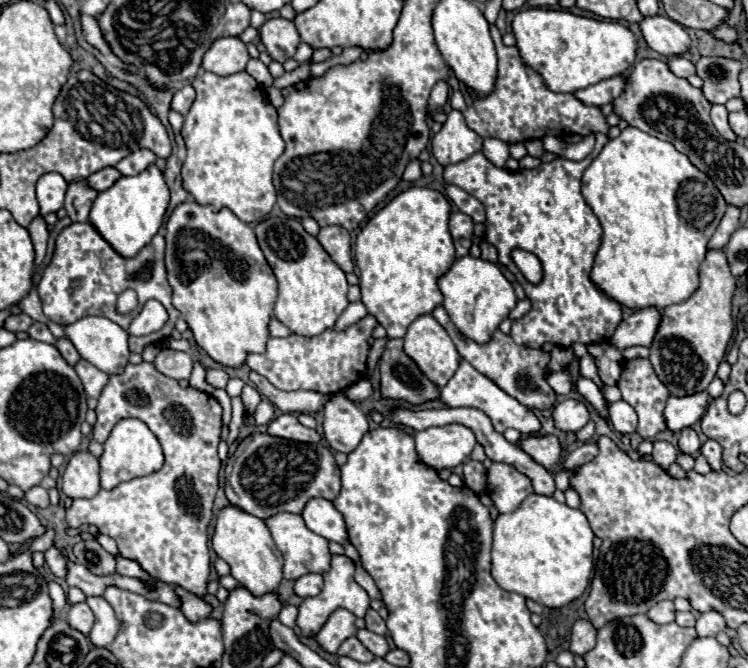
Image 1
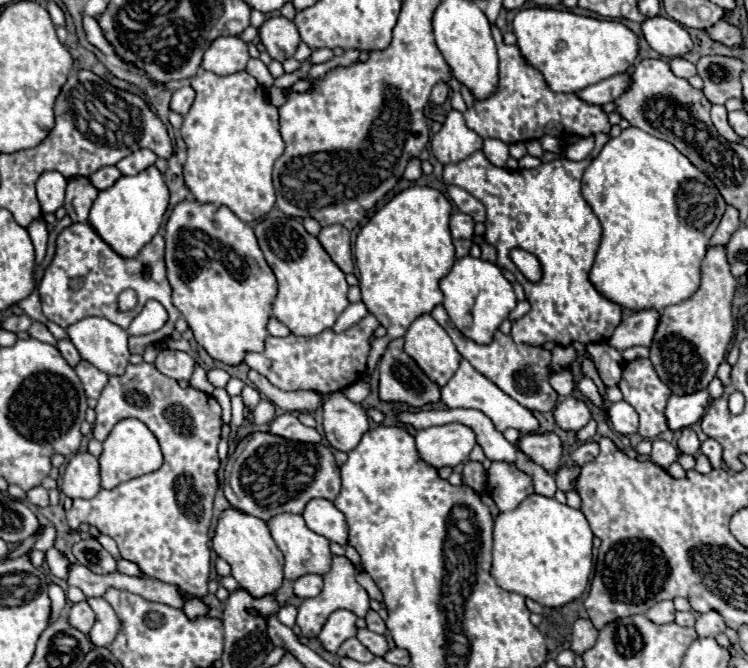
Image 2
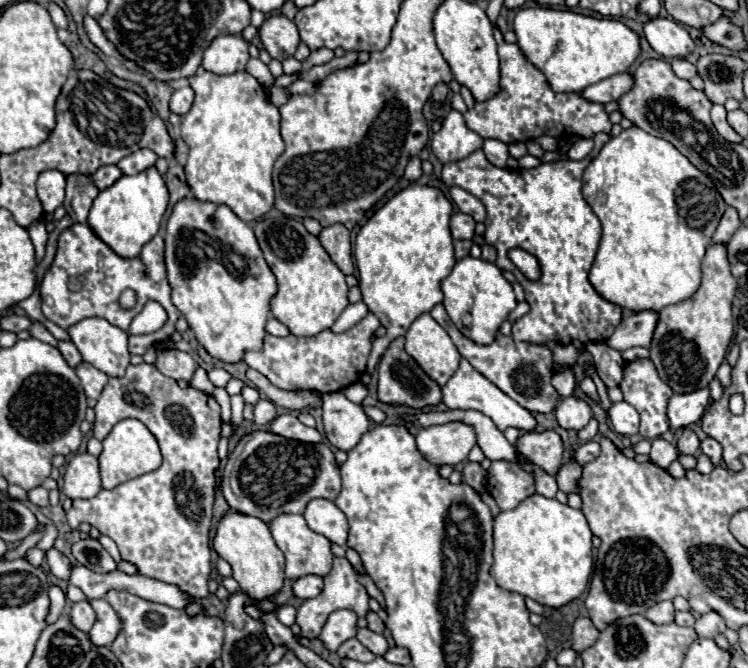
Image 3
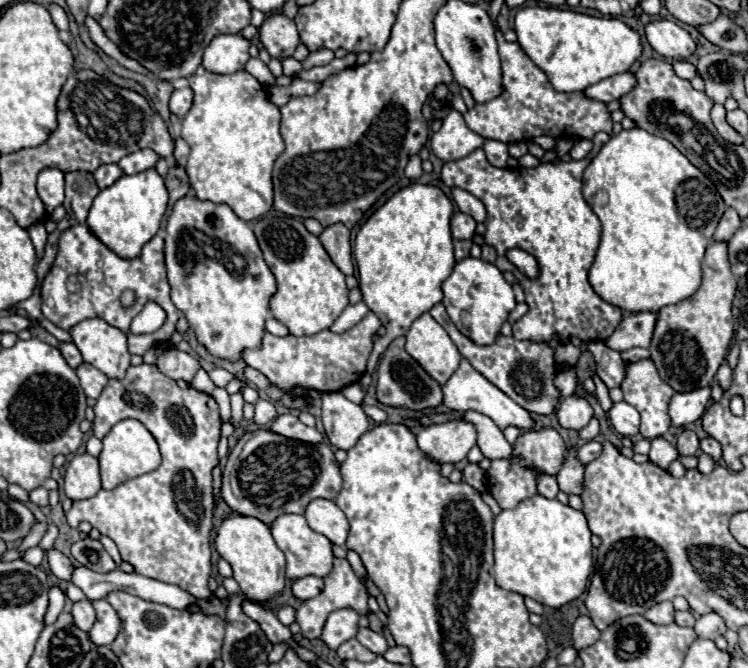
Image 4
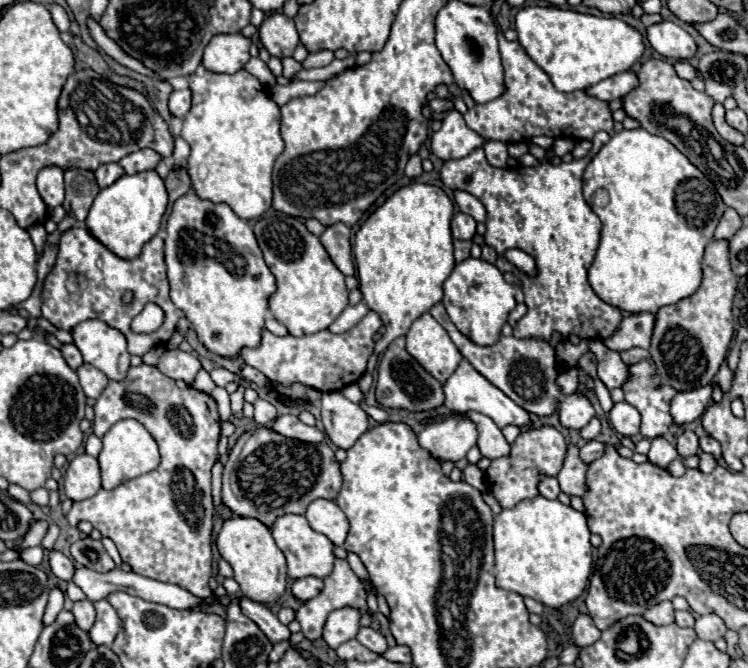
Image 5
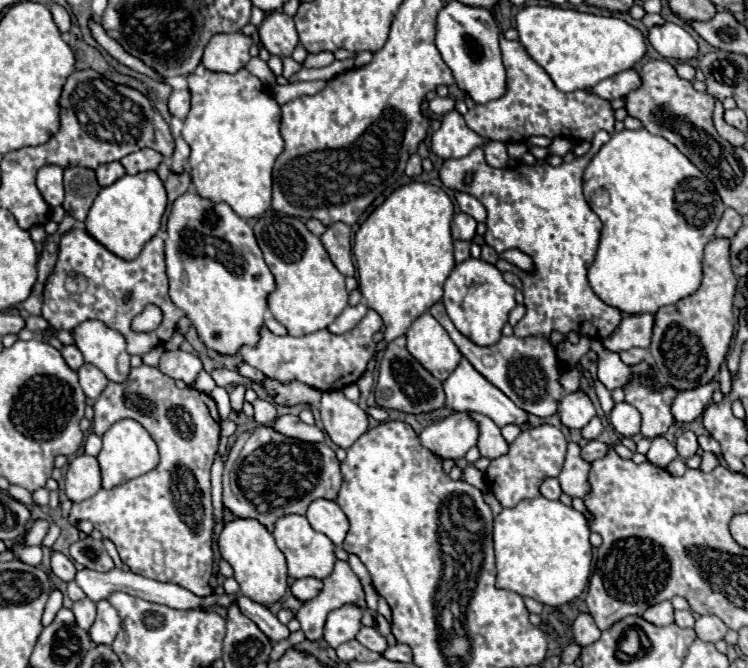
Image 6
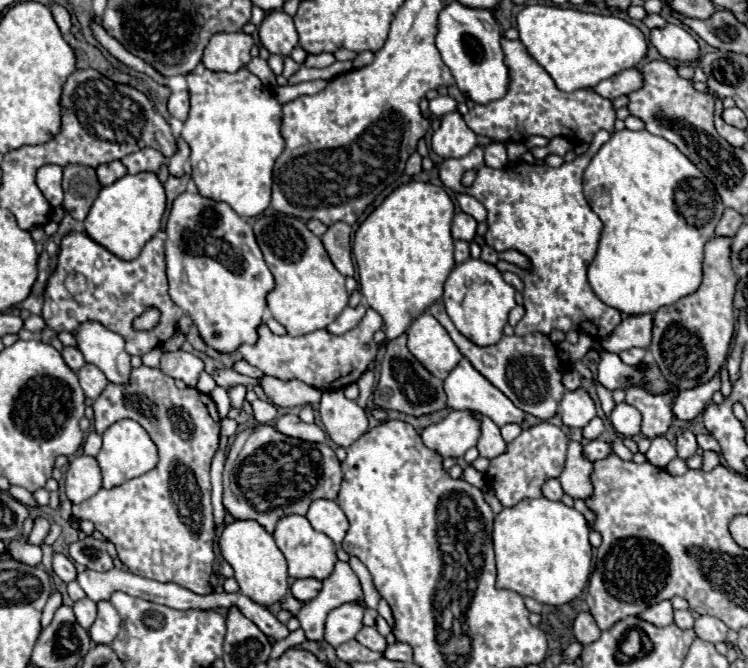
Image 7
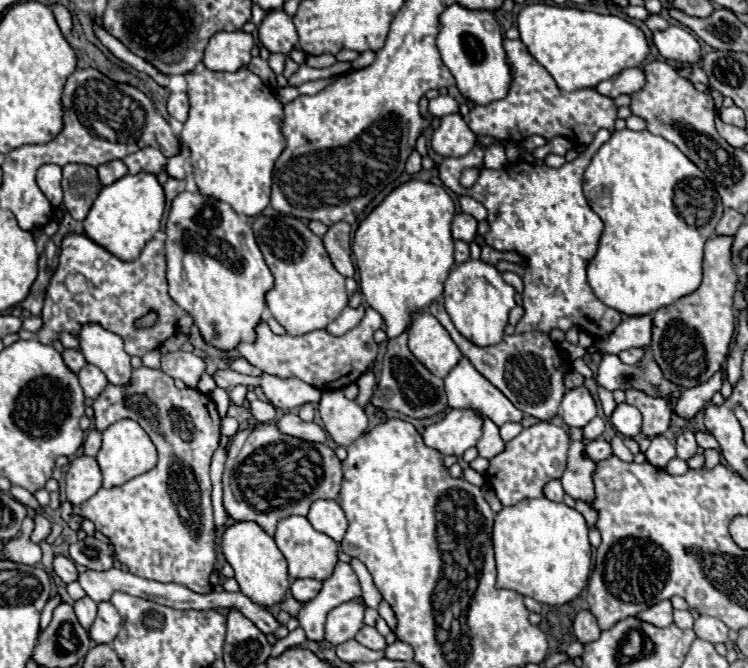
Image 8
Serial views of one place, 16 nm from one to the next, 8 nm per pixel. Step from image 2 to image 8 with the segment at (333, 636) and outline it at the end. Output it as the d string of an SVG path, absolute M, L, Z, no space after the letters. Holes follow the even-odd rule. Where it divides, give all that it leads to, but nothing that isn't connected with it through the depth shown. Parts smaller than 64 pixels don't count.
M352 600L346 604L340 604L328 614L326 620L326 640L332 646L338 646L346 640L352 640L356 632L364 626L364 604L362 600Z

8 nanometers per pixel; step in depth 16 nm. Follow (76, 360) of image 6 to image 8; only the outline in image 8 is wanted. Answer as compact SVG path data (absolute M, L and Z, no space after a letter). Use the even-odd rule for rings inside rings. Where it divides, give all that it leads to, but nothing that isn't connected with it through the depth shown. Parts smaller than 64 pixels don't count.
M64 348L62 358L64 358L66 366L68 366L72 372L78 372L78 370L86 364L86 360L84 360L82 352L80 352L80 350L74 350L74 348Z

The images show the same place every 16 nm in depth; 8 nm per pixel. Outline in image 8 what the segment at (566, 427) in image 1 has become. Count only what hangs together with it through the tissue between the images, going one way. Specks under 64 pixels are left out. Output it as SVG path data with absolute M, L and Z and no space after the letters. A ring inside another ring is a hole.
M580 386L574 390L568 390L562 398L562 406L560 406L560 414L564 424L568 424L570 428L584 428L594 416L596 416L596 404L590 396L590 392Z

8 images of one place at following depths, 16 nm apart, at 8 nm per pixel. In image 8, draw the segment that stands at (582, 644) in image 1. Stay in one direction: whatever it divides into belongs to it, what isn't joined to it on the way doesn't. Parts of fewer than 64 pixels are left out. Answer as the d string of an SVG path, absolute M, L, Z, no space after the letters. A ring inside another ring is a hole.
M582 610L576 616L576 620L574 620L574 634L576 634L578 642L582 642L582 644L590 644L590 642L600 638L600 628L596 624L596 618L588 610Z

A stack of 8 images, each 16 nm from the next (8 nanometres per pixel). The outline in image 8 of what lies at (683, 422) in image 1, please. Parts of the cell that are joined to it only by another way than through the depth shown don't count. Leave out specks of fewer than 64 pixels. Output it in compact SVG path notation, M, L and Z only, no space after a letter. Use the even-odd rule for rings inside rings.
M718 372L716 376L712 376L712 380L700 384L696 388L684 390L674 402L674 414L684 420L694 418L700 410L704 410L704 406L712 400L714 392L718 392L720 386L722 386L722 374Z

